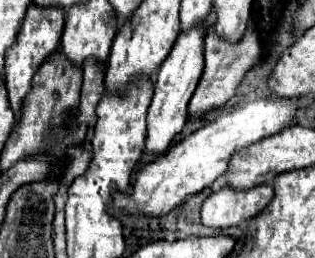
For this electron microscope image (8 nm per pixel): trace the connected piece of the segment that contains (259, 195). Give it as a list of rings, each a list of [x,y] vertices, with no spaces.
[[[267,183],[245,191],[225,185],[205,199],[201,207],[201,221],[207,227],[233,227],[255,217],[263,207],[269,205],[271,199],[273,187]]]

